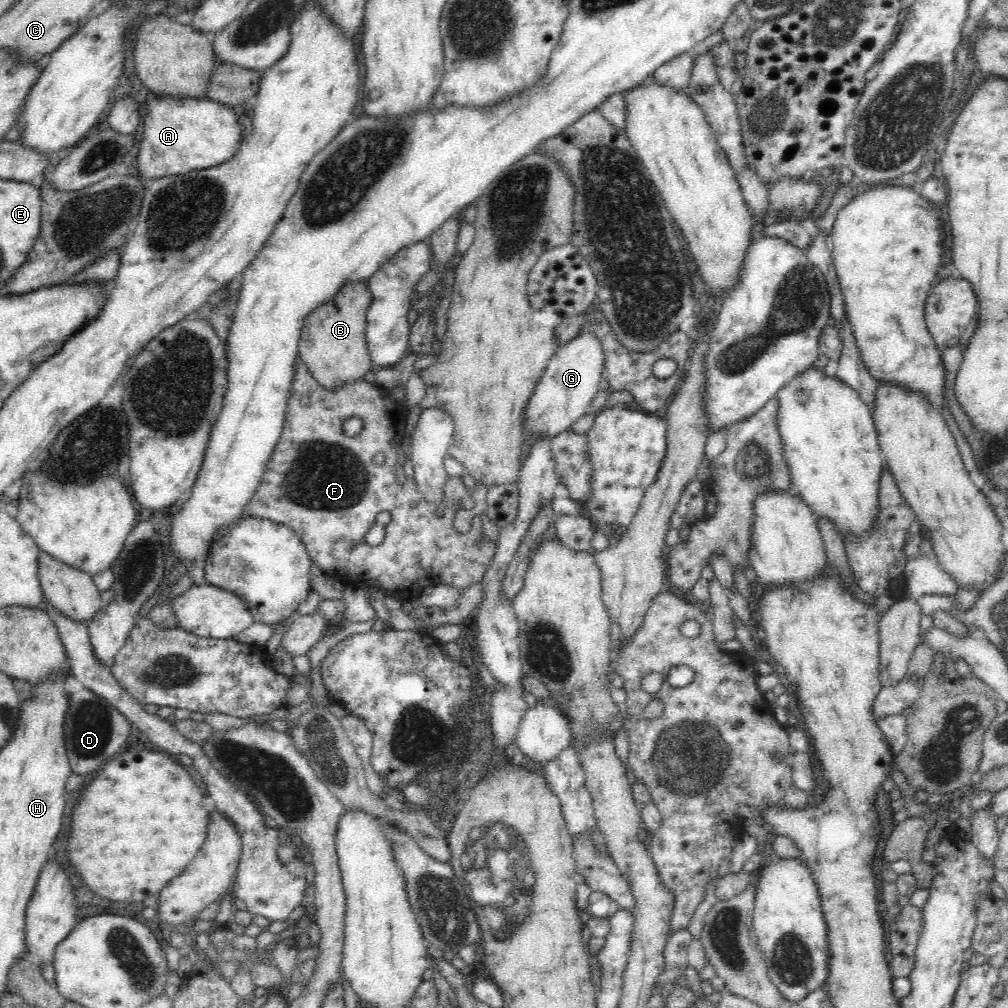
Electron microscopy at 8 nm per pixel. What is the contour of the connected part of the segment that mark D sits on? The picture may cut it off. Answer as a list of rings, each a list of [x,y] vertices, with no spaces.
[[[80,690],[70,696],[70,708],[64,716],[64,747],[74,774],[90,774],[92,770],[101,768],[106,760],[112,759],[121,752],[133,725],[126,720],[120,711],[108,701],[96,700],[96,693]]]

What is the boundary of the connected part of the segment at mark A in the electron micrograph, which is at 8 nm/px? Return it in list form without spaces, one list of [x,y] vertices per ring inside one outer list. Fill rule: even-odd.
[[[152,96],[148,100],[143,128],[136,168],[145,178],[186,174],[224,164],[236,156],[243,142],[242,125],[234,114],[234,109],[206,97]]]

